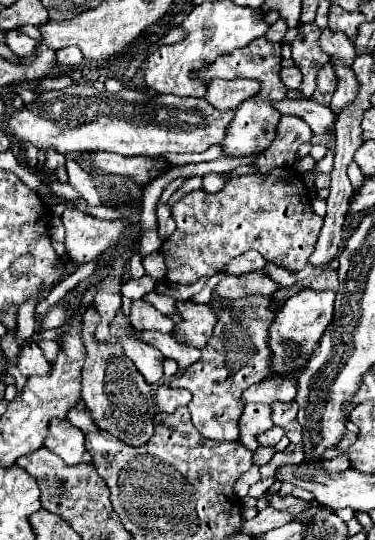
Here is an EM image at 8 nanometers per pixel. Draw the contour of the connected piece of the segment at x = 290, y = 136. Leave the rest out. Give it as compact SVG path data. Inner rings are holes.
M282 116L278 126L276 126L276 138L268 150L264 150L254 166L258 168L260 174L270 174L272 168L280 166L292 166L296 162L296 152L298 146L308 142L312 138L310 126L302 118L294 116Z

